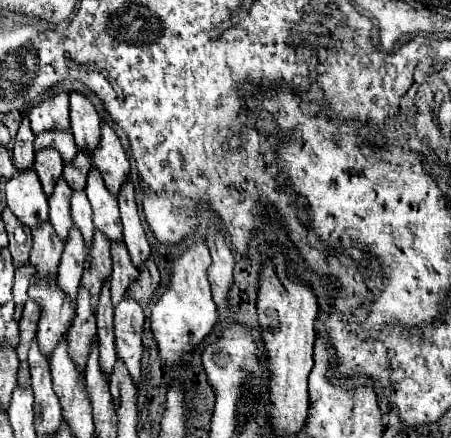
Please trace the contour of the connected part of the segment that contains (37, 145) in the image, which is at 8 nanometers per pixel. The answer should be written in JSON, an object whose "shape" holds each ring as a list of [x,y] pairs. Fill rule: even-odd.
{"shape":[[[44,131],[44,133],[40,133],[34,141],[34,149],[40,151],[40,149],[46,149],[46,147],[56,149],[64,163],[70,163],[78,153],[70,131],[68,133],[64,133],[64,131]]]}

